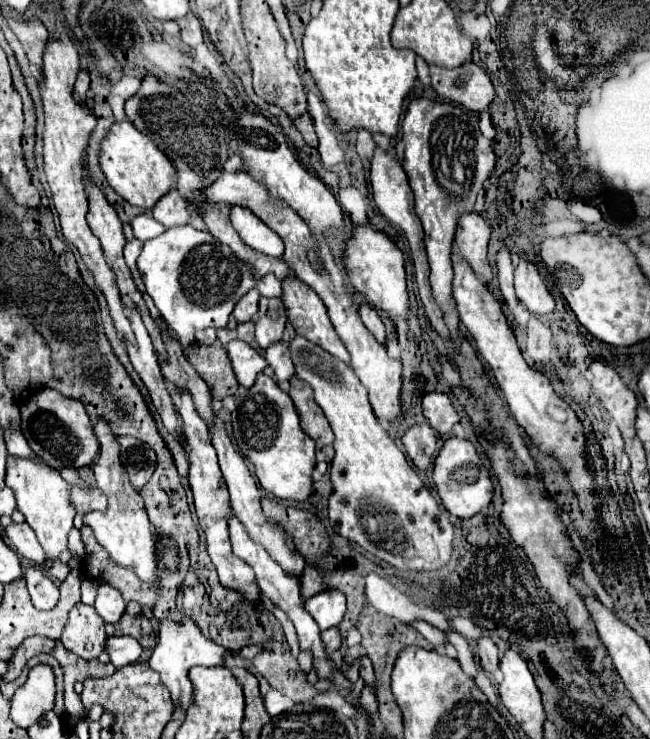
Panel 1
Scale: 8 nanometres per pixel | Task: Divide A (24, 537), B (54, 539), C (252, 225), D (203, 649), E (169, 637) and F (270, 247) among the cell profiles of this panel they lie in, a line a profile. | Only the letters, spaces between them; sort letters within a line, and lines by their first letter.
A
B
C F
D E

